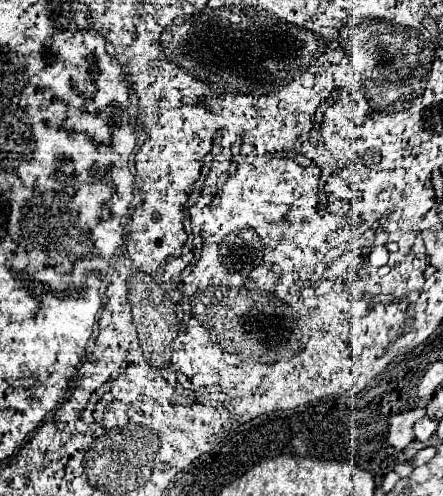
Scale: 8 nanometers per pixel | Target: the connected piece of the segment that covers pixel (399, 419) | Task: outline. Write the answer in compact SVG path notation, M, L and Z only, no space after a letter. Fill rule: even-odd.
M410 409L410 411L402 411L390 417L390 429L386 435L386 441L394 447L394 449L404 449L410 441L414 441L412 435L412 425L414 421L418 421L420 417L424 417L424 409Z

